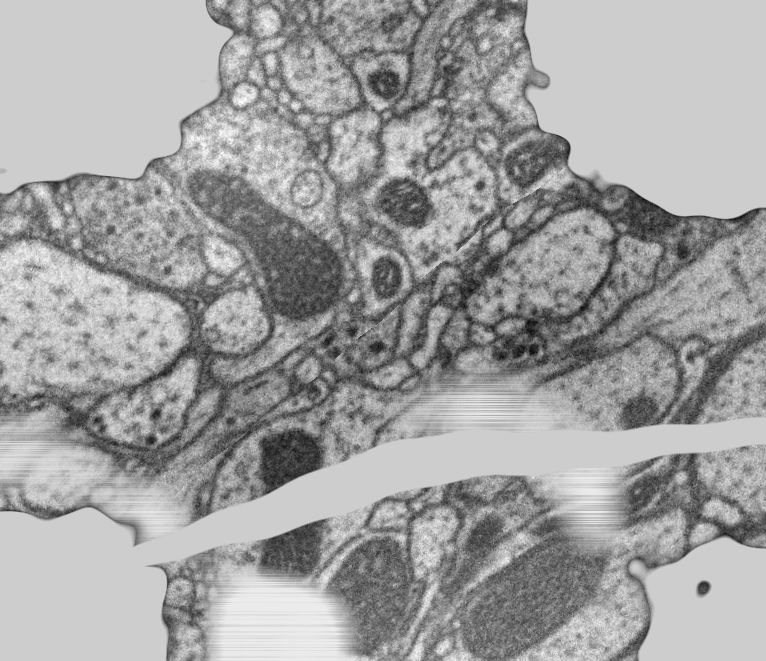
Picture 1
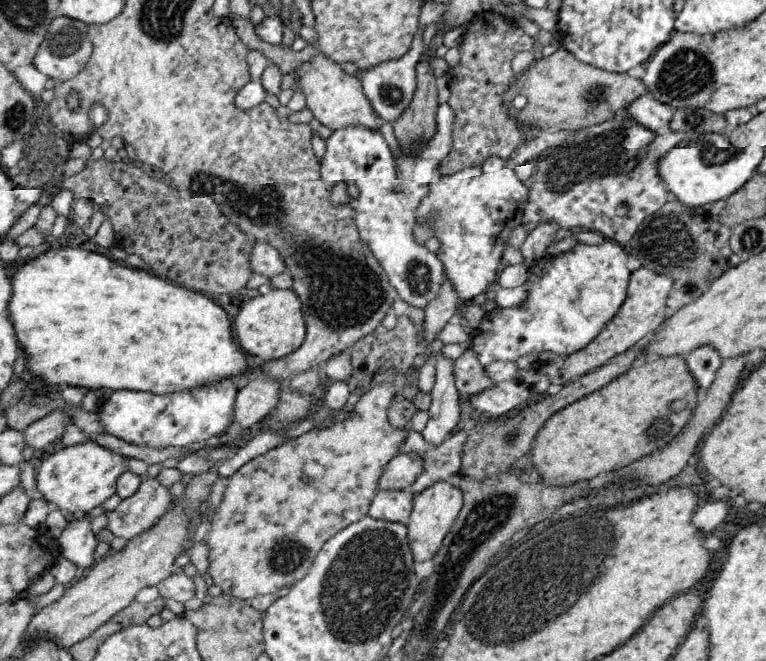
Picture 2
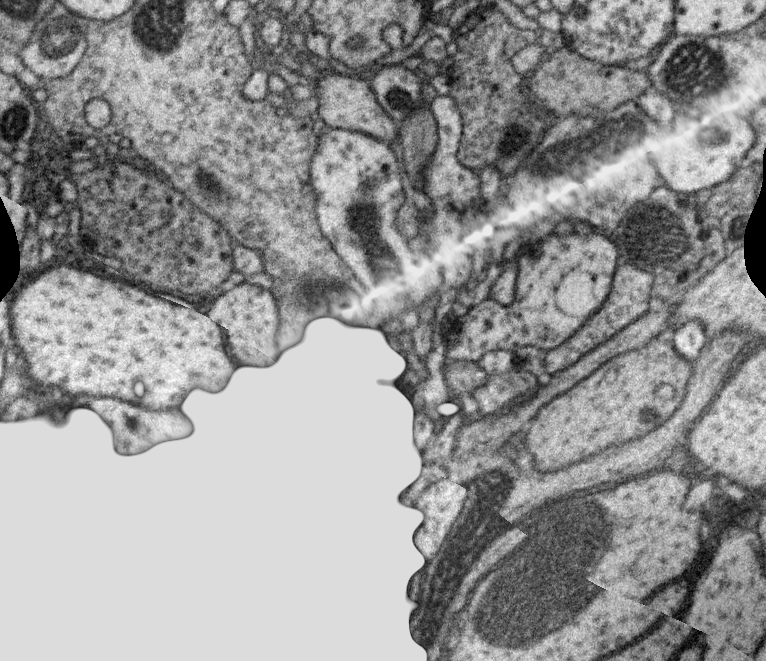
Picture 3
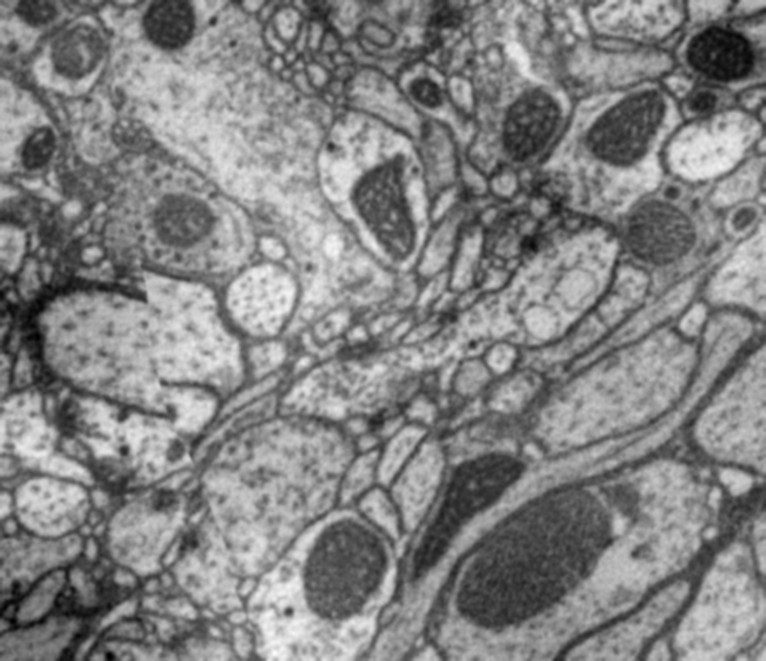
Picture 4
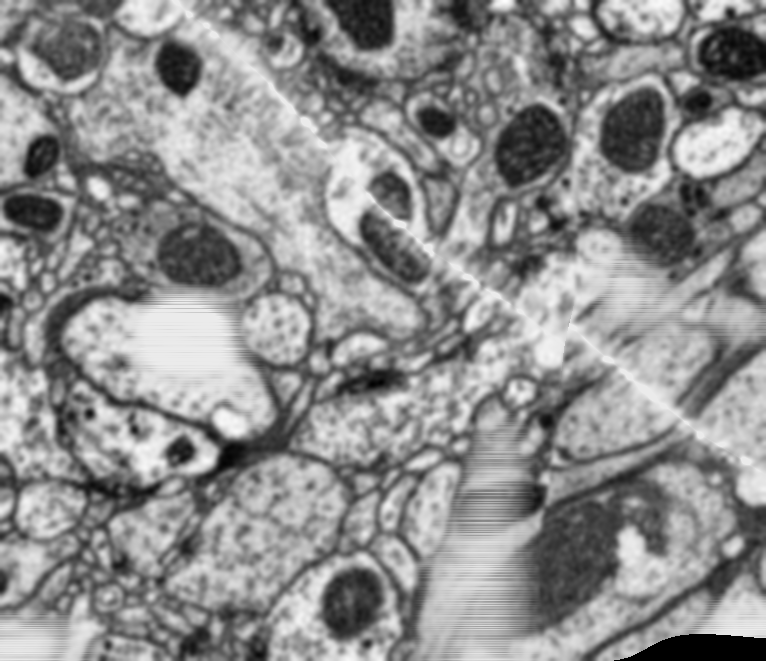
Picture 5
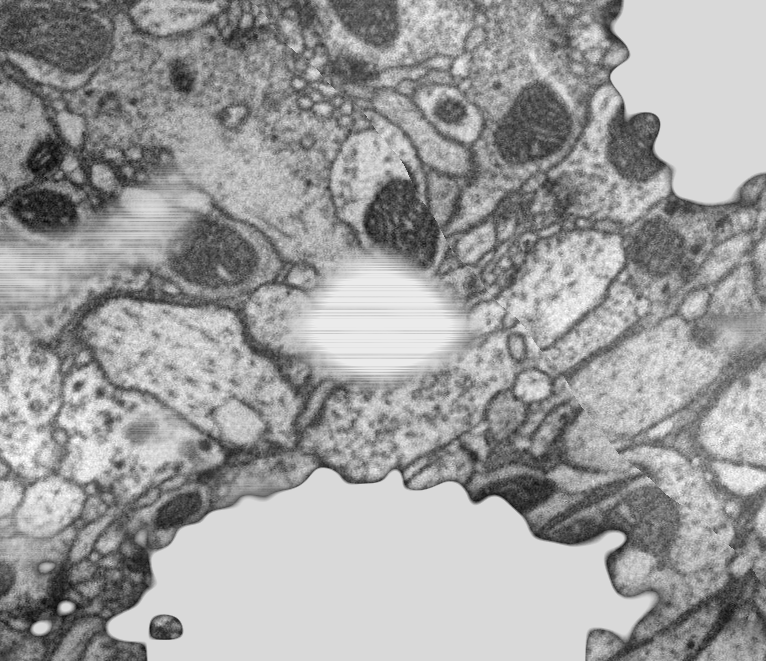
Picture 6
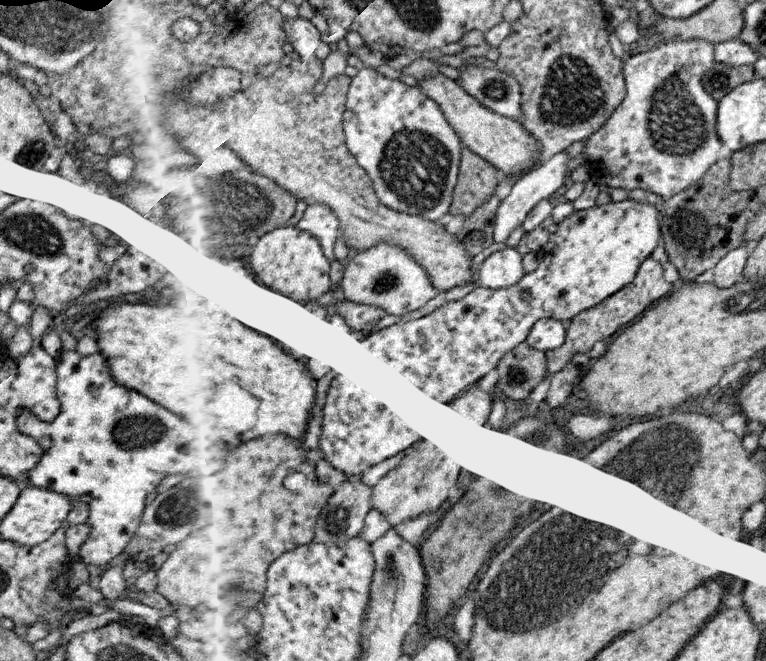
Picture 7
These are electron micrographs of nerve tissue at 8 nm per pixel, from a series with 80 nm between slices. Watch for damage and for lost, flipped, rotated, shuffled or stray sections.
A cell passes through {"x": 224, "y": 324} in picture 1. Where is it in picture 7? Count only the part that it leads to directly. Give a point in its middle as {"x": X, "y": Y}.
{"x": 292, "y": 264}

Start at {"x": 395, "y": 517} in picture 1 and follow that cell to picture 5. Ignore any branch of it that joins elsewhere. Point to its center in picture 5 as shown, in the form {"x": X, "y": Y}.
{"x": 399, "y": 560}

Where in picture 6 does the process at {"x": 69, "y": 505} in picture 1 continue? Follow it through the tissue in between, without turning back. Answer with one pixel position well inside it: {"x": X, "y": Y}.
{"x": 51, "y": 504}

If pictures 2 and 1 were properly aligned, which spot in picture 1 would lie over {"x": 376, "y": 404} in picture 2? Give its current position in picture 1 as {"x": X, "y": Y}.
{"x": 367, "y": 371}

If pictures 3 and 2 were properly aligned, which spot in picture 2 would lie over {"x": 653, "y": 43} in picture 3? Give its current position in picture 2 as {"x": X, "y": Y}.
{"x": 655, "y": 45}

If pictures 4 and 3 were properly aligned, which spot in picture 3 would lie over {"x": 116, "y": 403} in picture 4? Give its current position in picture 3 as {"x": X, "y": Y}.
{"x": 114, "y": 397}

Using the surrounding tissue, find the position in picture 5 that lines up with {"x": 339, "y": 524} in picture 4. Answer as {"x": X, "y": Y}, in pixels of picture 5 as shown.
{"x": 349, "y": 558}

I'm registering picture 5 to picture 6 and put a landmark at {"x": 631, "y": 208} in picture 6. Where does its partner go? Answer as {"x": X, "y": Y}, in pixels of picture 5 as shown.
{"x": 635, "y": 203}

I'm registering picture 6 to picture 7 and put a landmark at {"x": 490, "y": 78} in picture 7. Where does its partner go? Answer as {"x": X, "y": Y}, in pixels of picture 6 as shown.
{"x": 460, "y": 105}

